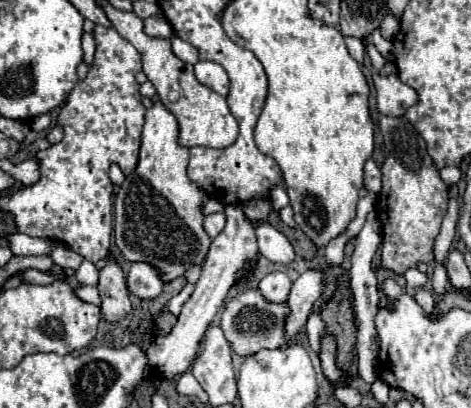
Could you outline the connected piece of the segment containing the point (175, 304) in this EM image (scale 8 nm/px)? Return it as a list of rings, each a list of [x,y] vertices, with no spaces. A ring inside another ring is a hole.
[[[188,283],[188,285],[186,285],[186,287],[176,295],[176,297],[172,297],[172,299],[170,299],[170,303],[168,303],[168,311],[170,311],[170,313],[174,313],[174,315],[178,315],[178,311],[182,309],[182,303],[190,297],[190,291],[194,291],[194,285],[190,285],[190,283]]]

